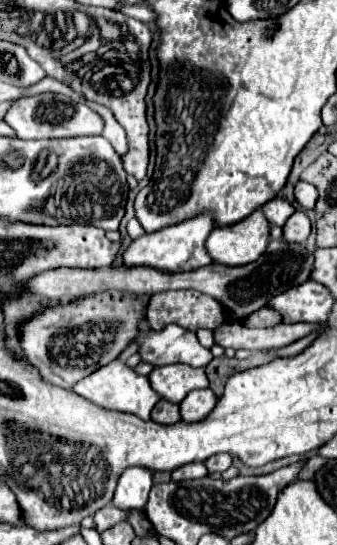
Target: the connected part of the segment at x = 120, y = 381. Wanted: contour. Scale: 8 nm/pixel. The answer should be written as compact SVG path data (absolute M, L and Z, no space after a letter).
M118 360L94 370L94 374L88 374L86 378L82 378L82 382L76 382L76 386L72 390L96 406L102 406L108 410L132 412L142 420L150 420L150 410L160 400L160 394L156 394L152 390L146 376L136 374L132 368L128 368L124 362L118 362Z

